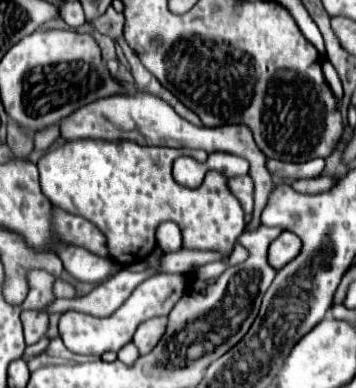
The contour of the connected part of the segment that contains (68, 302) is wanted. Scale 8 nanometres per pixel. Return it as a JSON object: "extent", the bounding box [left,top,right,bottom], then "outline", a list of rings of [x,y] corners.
{"extent":[43,269,153,317],"outline":[[[121,269],[117,275],[109,277],[105,283],[97,285],[89,295],[77,297],[77,299],[55,299],[43,311],[51,315],[57,311],[65,313],[69,309],[75,309],[95,317],[109,317],[115,309],[123,305],[123,301],[131,295],[131,291],[151,275],[153,275],[151,271],[131,273],[127,269]]]}

